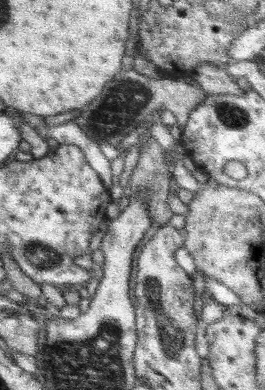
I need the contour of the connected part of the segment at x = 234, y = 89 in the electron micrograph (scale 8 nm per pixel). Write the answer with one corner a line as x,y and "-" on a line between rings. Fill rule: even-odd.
203,64
194,70
196,86
204,90
207,94
230,94
234,96
242,95
243,90
231,78
223,68
211,64

